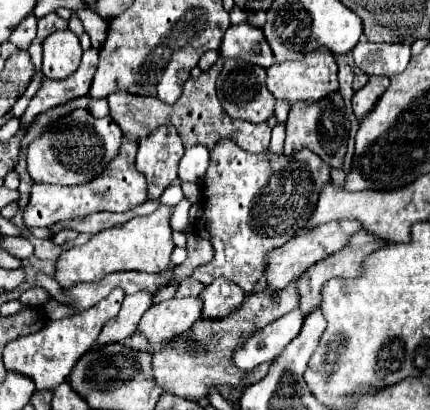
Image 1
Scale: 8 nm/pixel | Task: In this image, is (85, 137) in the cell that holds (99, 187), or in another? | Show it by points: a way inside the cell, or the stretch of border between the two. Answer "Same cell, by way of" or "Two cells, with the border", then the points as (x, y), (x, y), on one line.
Two cells, with the border (33, 183), (71, 186), (91, 182), (91, 179), (102, 175), (108, 164), (119, 154), (123, 135)

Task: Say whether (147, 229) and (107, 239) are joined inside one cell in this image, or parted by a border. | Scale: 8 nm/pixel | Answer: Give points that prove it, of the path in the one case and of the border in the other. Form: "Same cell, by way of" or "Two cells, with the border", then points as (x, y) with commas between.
Same cell, by way of (127, 244)

